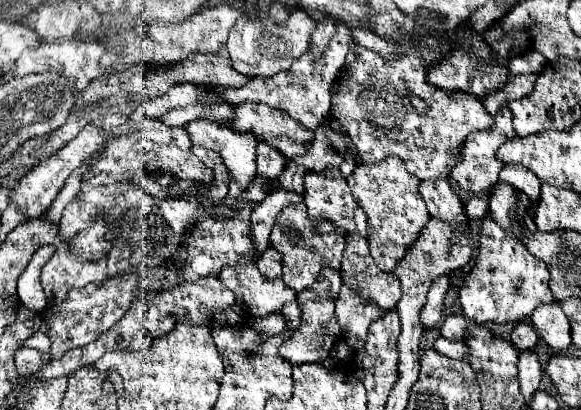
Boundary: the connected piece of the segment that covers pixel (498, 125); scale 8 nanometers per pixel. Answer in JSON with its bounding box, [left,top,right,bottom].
[448,106,514,198]

